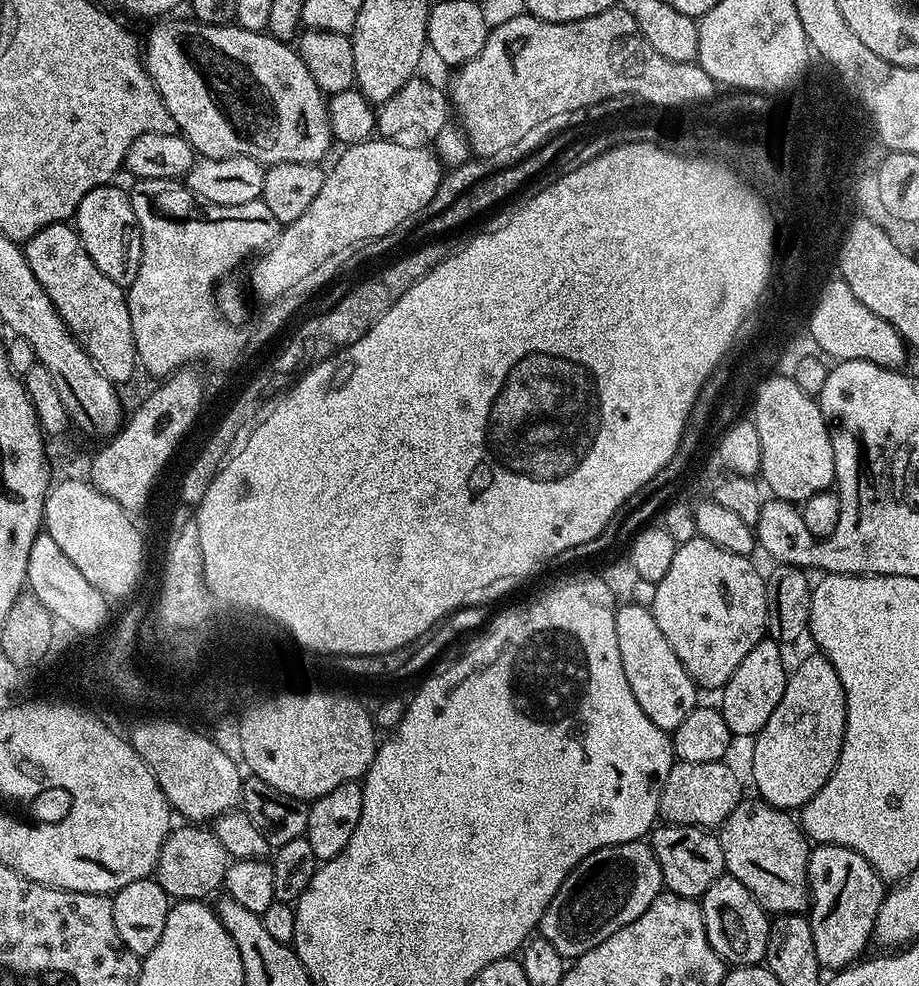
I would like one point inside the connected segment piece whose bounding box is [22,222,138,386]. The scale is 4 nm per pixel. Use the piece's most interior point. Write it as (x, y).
(96, 310)

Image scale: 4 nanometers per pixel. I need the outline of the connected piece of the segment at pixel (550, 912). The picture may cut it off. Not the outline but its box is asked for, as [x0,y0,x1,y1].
[539,840,663,956]

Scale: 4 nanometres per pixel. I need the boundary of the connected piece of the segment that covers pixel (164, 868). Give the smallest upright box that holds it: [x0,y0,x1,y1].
[154,826,230,901]

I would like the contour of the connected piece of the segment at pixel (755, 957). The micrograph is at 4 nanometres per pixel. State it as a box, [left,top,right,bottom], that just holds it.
[698,875,770,966]

